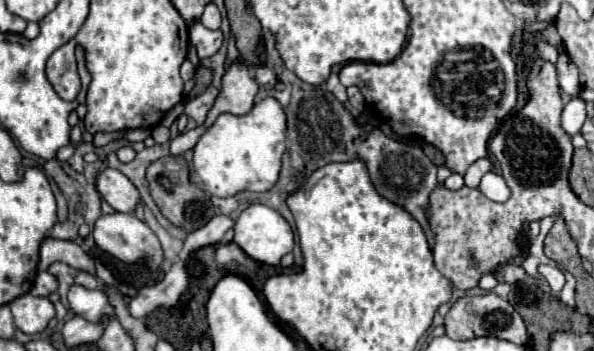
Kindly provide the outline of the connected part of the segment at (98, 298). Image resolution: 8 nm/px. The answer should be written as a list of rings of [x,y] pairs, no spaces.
[[[73,284],[69,288],[69,304],[75,314],[91,322],[97,322],[103,314],[113,316],[113,308],[109,306],[107,294],[103,290],[85,290],[83,286]]]

